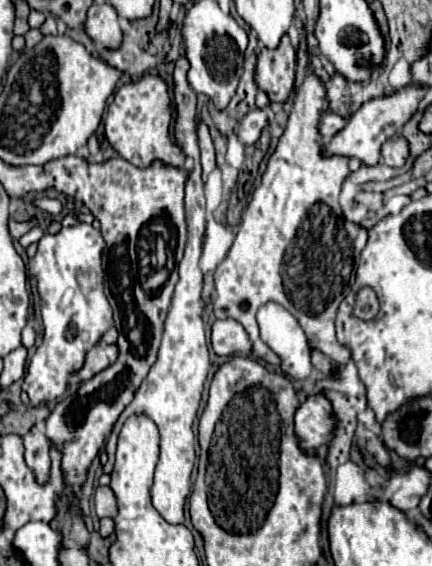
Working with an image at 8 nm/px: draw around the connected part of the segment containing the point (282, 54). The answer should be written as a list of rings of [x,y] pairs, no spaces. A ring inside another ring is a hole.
[[[289,35],[281,37],[277,49],[263,49],[257,59],[255,81],[261,91],[269,95],[273,103],[283,103],[293,93],[297,51],[291,45]]]

